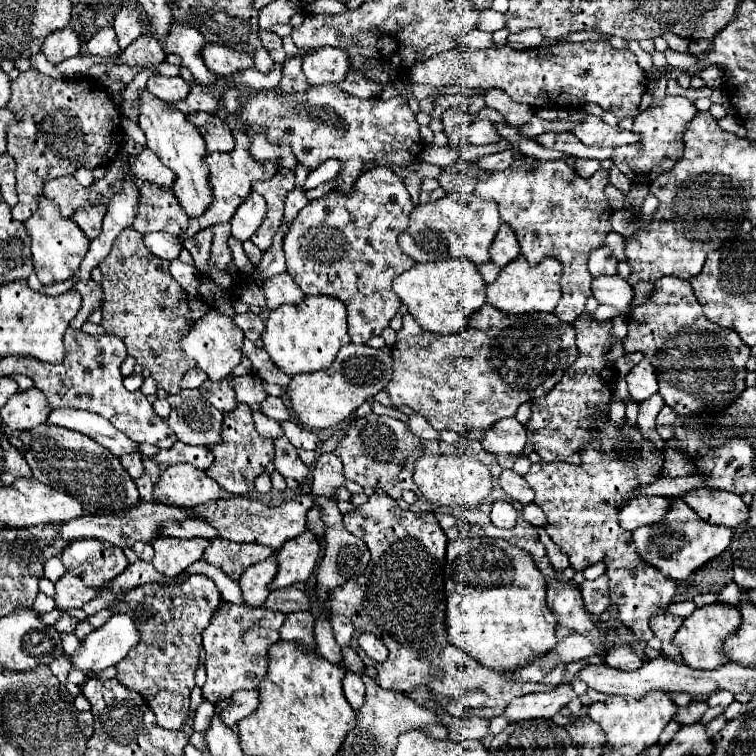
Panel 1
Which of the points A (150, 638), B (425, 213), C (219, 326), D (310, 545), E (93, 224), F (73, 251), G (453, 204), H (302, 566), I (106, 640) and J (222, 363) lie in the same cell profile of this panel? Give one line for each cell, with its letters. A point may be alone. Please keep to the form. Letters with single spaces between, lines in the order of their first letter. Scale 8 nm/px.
A
B G
C J
D H
E
F
I

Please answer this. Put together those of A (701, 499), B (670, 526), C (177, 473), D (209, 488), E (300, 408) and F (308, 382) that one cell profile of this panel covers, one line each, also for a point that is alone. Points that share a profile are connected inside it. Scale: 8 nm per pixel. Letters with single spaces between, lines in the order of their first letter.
A
B
C D
E F

